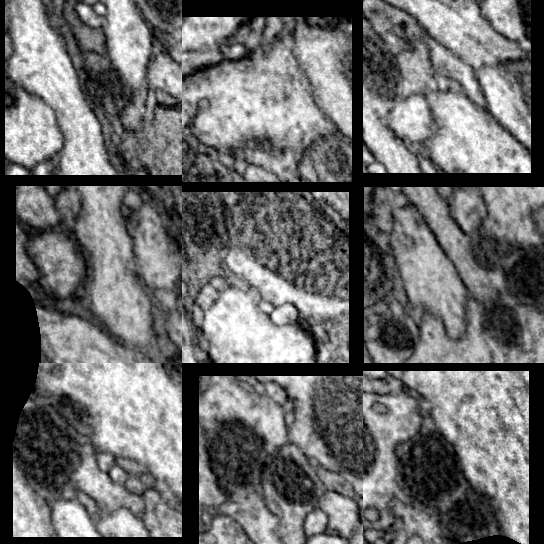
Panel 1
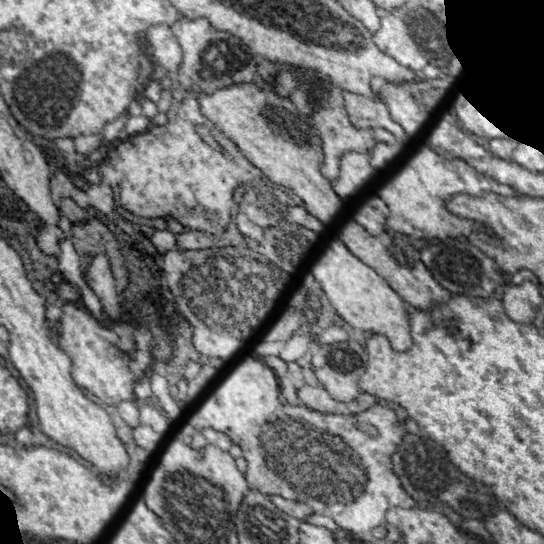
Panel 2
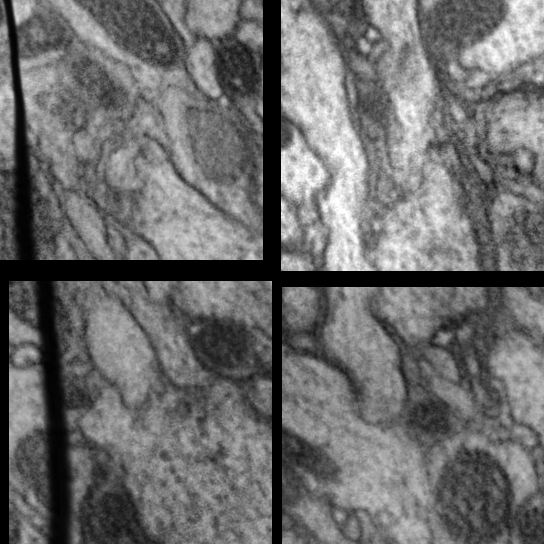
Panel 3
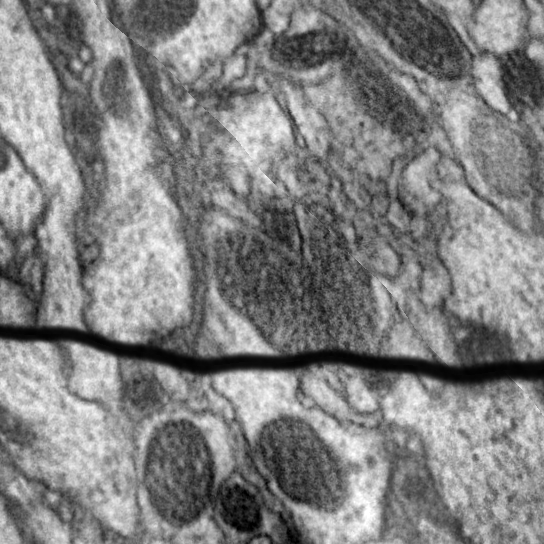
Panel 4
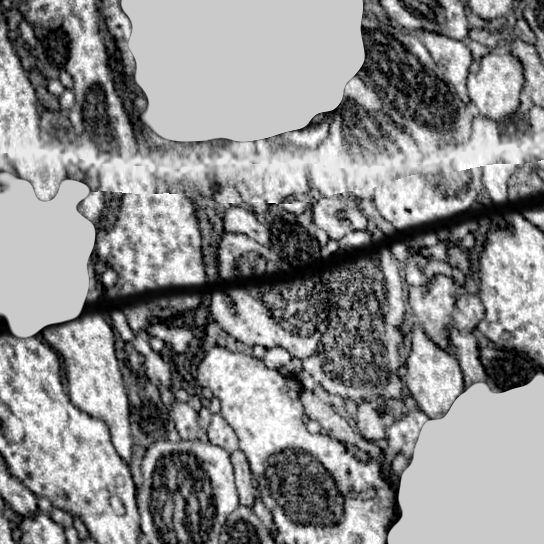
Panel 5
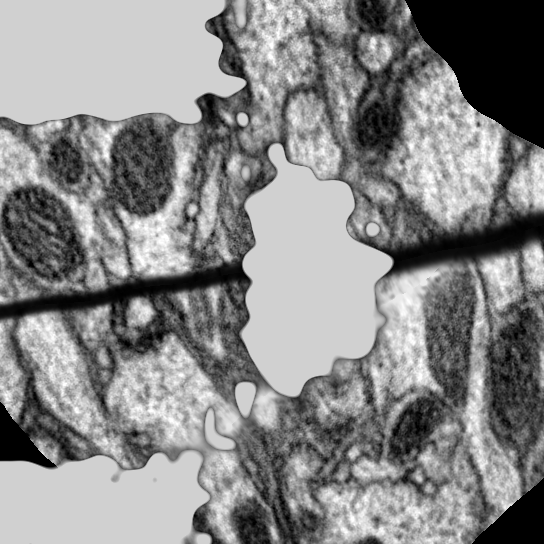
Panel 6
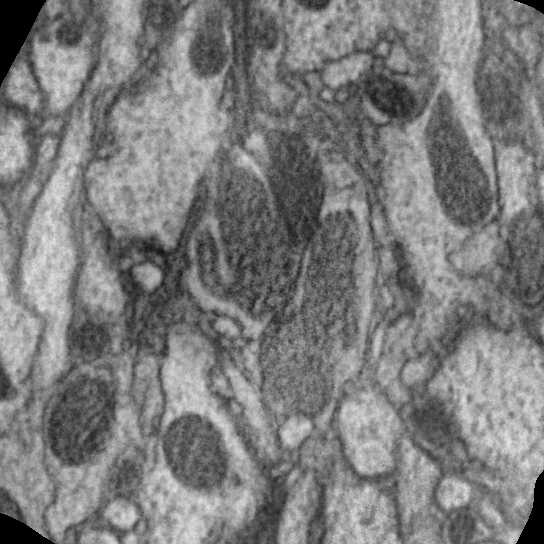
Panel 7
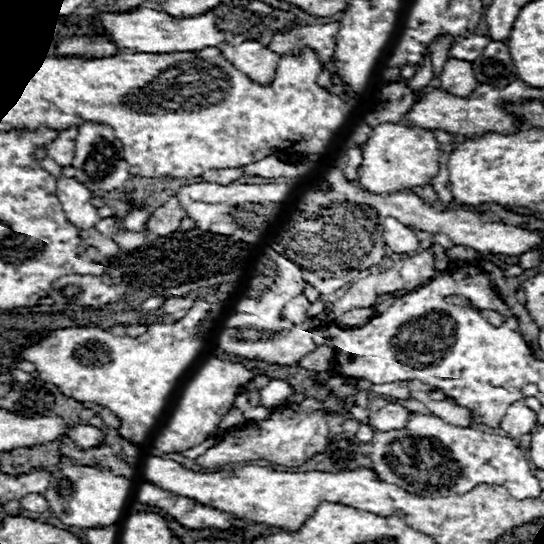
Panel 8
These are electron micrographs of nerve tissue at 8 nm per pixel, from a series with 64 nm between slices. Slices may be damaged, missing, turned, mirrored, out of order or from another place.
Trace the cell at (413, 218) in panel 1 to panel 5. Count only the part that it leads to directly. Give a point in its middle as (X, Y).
(435, 377)

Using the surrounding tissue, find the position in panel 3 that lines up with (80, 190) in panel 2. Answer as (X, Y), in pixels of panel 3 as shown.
(451, 118)

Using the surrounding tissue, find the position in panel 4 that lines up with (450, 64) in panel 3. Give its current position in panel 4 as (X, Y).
(162, 83)

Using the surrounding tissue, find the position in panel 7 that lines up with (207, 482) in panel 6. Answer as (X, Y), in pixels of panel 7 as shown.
(179, 94)

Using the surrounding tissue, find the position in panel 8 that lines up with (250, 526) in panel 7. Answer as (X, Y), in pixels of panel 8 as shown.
(496, 282)

